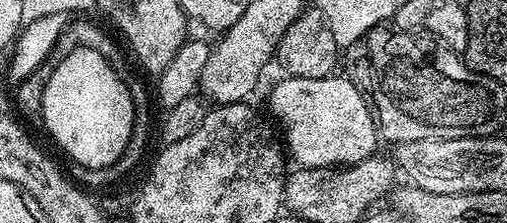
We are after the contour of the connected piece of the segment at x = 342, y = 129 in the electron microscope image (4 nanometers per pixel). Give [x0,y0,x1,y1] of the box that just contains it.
[269,76,379,167]

